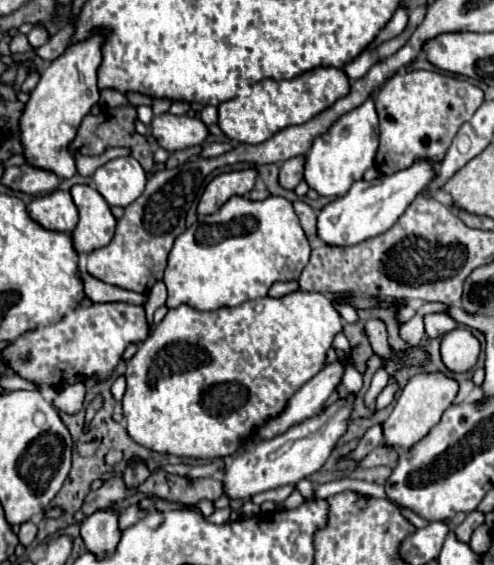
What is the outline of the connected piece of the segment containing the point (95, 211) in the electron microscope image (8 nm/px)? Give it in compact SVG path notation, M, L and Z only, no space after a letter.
M75 185L71 195L79 209L79 223L73 231L75 249L79 253L91 253L109 245L115 235L117 221L101 193L89 185Z

